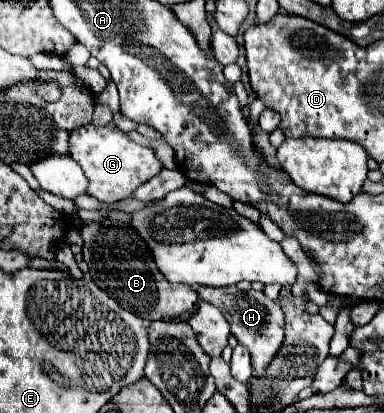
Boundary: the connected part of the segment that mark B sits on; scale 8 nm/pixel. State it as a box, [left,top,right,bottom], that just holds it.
[81,221,199,321]

